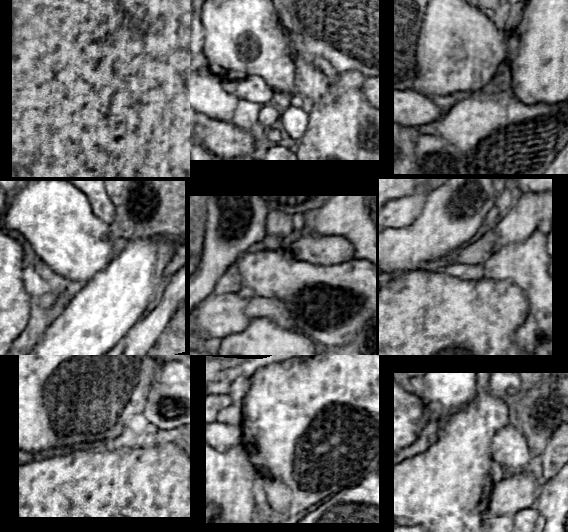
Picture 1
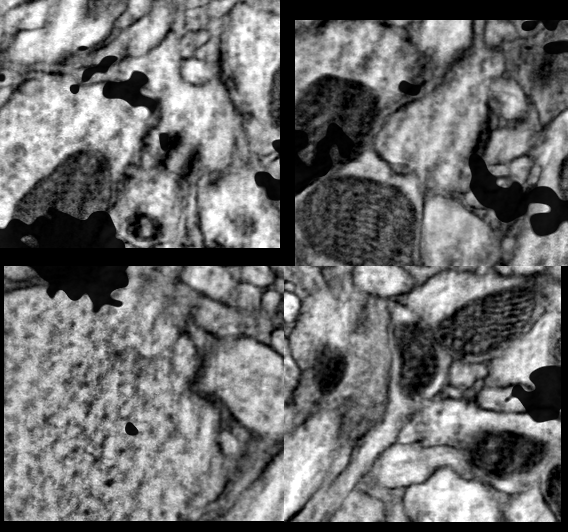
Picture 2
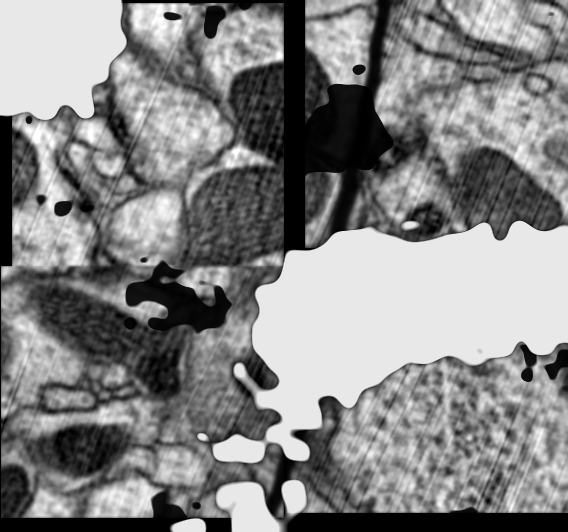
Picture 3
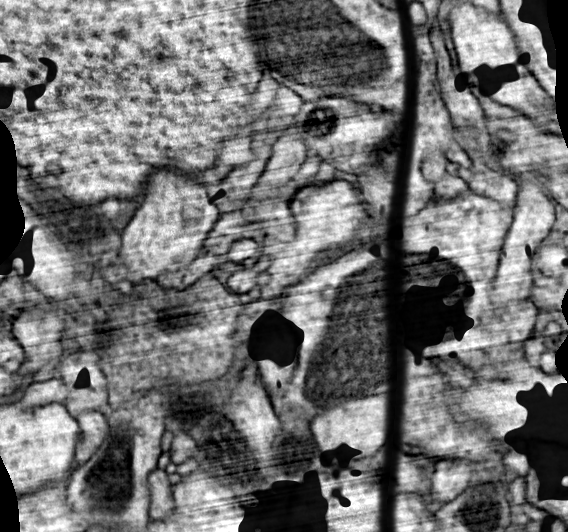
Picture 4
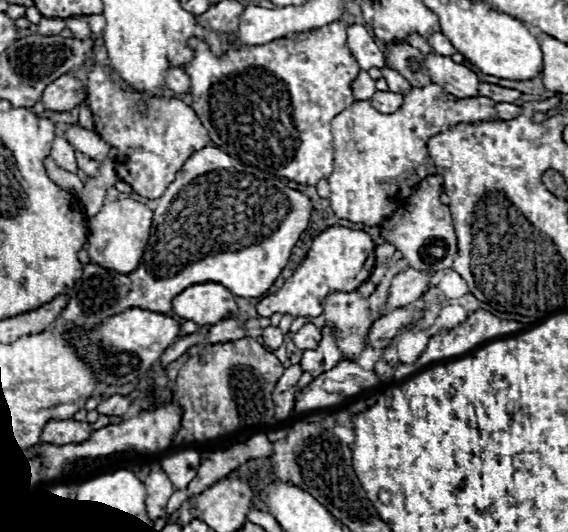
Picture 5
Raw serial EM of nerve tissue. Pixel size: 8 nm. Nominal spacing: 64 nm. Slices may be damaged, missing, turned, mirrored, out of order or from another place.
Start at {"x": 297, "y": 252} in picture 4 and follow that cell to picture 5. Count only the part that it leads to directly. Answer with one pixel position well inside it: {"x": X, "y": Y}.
{"x": 340, "y": 259}

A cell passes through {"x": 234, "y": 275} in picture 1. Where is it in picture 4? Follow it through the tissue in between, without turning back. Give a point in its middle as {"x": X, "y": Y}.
{"x": 157, "y": 338}

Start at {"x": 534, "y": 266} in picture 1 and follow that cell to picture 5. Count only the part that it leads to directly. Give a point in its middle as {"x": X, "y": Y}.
{"x": 377, "y": 158}

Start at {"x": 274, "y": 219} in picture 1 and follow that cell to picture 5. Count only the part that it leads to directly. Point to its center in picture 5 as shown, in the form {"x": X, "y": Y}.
{"x": 115, "y": 406}

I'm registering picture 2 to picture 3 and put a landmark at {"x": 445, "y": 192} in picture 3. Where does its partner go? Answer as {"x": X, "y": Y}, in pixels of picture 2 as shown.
{"x": 121, "y": 196}

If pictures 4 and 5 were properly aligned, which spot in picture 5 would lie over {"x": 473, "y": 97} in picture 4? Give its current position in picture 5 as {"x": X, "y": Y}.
{"x": 450, "y": 60}

